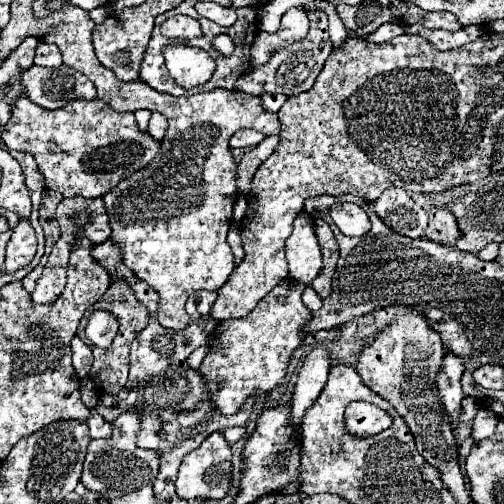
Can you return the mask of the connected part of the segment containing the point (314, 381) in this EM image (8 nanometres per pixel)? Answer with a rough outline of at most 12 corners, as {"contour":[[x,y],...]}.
{"contour":[[315,346],[299,370],[291,420],[295,426],[321,394],[331,356]]}

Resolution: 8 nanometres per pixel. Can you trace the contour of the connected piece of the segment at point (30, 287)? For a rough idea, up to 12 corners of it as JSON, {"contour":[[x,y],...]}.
{"contour":[[39,264],[31,274],[21,280],[27,292],[35,290],[35,282],[45,264]]}

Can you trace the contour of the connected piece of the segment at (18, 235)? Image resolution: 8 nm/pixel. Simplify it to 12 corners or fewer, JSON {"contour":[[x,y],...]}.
{"contour":[[21,220],[7,244],[5,272],[25,268],[35,256],[35,230]]}

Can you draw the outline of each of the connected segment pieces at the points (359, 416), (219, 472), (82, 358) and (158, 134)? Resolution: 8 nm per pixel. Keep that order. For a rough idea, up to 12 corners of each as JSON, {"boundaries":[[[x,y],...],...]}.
{"boundaries":[[[351,402],[345,428],[357,438],[375,436],[393,418],[369,402]],[[213,432],[185,456],[179,498],[221,500],[231,488],[231,450]],[[75,336],[71,340],[73,366],[81,378],[89,374],[91,348]],[[153,112],[149,120],[149,134],[161,140],[167,130],[167,118]]]}

